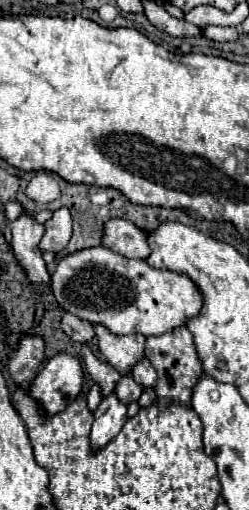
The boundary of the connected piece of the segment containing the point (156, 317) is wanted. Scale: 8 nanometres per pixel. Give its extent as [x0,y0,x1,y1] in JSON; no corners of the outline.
[51,247,203,335]

